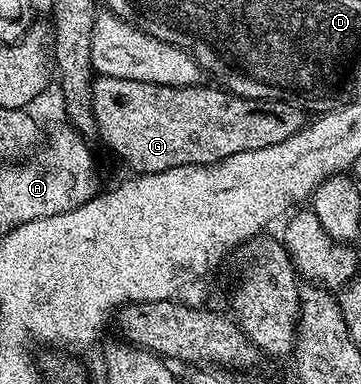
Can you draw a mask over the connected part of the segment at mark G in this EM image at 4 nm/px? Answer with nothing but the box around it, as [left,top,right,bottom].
[91,75,305,175]

